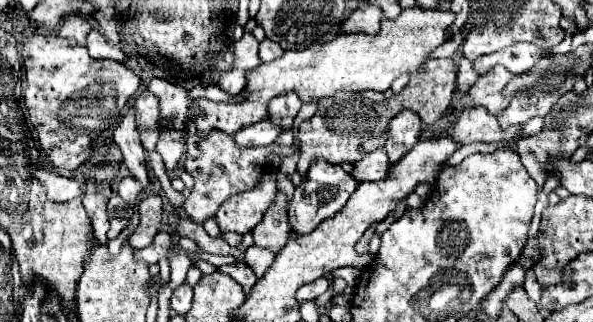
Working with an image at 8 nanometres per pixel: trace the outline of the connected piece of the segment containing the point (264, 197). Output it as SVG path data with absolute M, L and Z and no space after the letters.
M267 169L253 189L237 193L223 201L221 209L215 213L221 231L247 233L249 229L253 229L255 223L261 221L263 211L269 207L275 193L277 193L275 173Z

